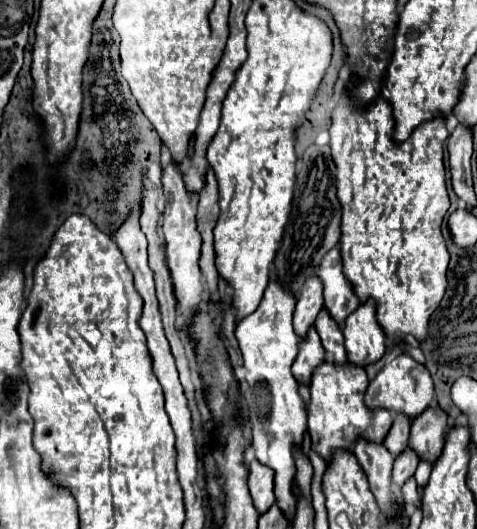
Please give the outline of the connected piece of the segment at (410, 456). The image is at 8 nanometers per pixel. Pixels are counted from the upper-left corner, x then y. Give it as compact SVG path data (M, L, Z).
M411 449L403 451L403 453L395 459L395 467L393 467L393 483L395 483L397 487L403 487L403 483L415 475L417 463L419 463L419 457L417 457Z

